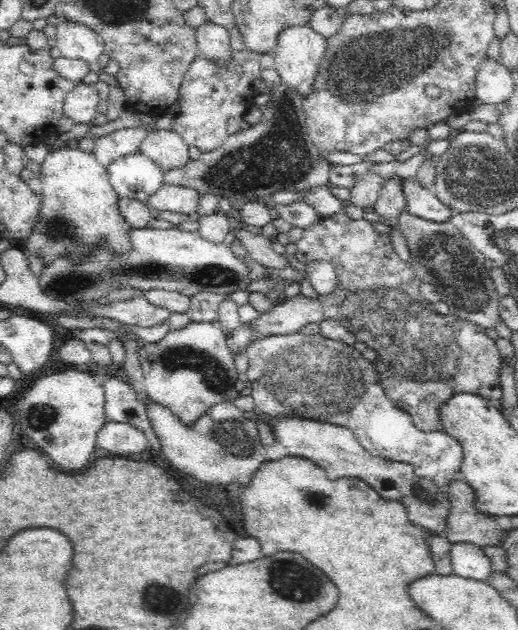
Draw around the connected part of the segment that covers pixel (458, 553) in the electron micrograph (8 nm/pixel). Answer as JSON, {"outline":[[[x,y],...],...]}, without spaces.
{"outline":[[[452,543],[451,565],[457,576],[487,582],[495,574],[490,558],[472,543]]]}

